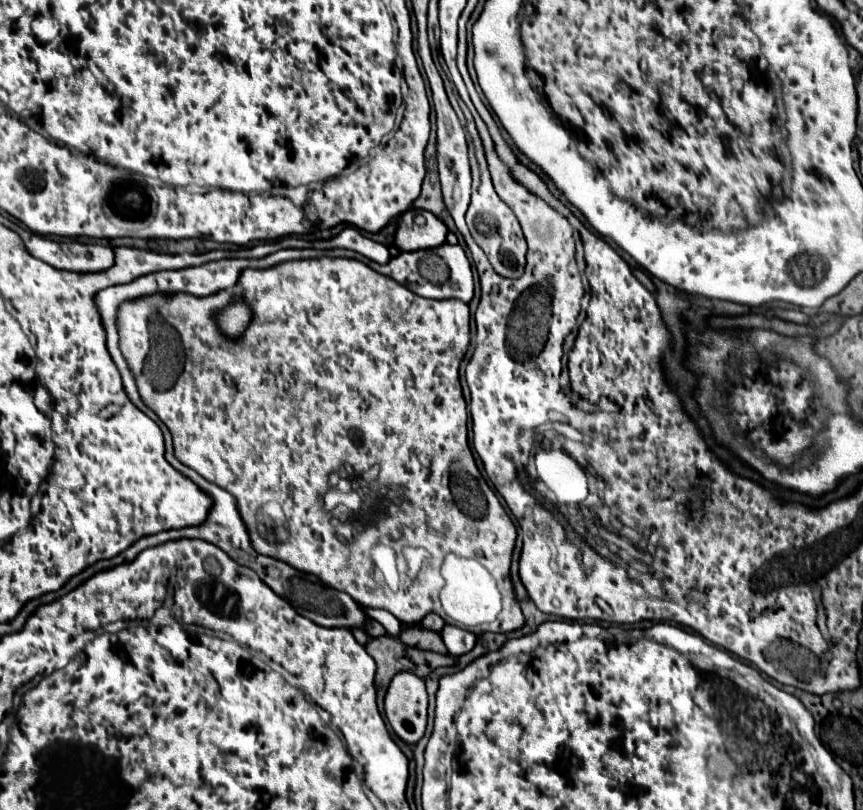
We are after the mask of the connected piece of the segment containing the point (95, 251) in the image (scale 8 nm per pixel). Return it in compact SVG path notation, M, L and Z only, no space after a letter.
M1 216L1 222L23 238L27 250L35 258L51 264L53 268L71 270L71 272L101 272L101 270L111 268L115 262L113 250L109 246L81 244L81 242L57 242L57 240L43 238L31 232L25 224L11 222L5 216Z

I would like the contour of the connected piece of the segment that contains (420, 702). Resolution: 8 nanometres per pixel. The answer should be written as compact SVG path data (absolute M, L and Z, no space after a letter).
M413 672L395 674L385 696L385 714L395 734L415 746L427 726L427 690L423 678Z

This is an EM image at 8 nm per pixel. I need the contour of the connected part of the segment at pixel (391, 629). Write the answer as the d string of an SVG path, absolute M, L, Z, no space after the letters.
M363 607L364 612L370 617L381 623L391 636L398 636L401 632L401 622L391 613L382 609L372 609Z

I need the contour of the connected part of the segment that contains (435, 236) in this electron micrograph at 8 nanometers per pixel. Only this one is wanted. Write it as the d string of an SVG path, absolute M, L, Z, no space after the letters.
M409 208L403 216L399 216L395 246L405 252L435 248L445 242L447 226L427 210Z

